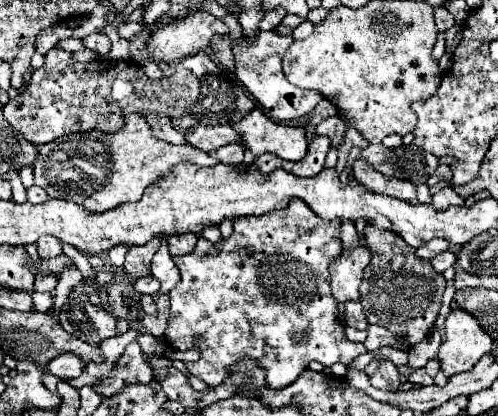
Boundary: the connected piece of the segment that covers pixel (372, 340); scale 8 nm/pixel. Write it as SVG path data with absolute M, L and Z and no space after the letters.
M371 324L367 328L367 340L365 340L365 348L369 352L377 352L379 348L383 346L391 346L391 348L397 348L397 350L411 350L411 348L405 348L405 340L401 340L401 336L397 334L391 334L389 330L377 326L377 324Z

